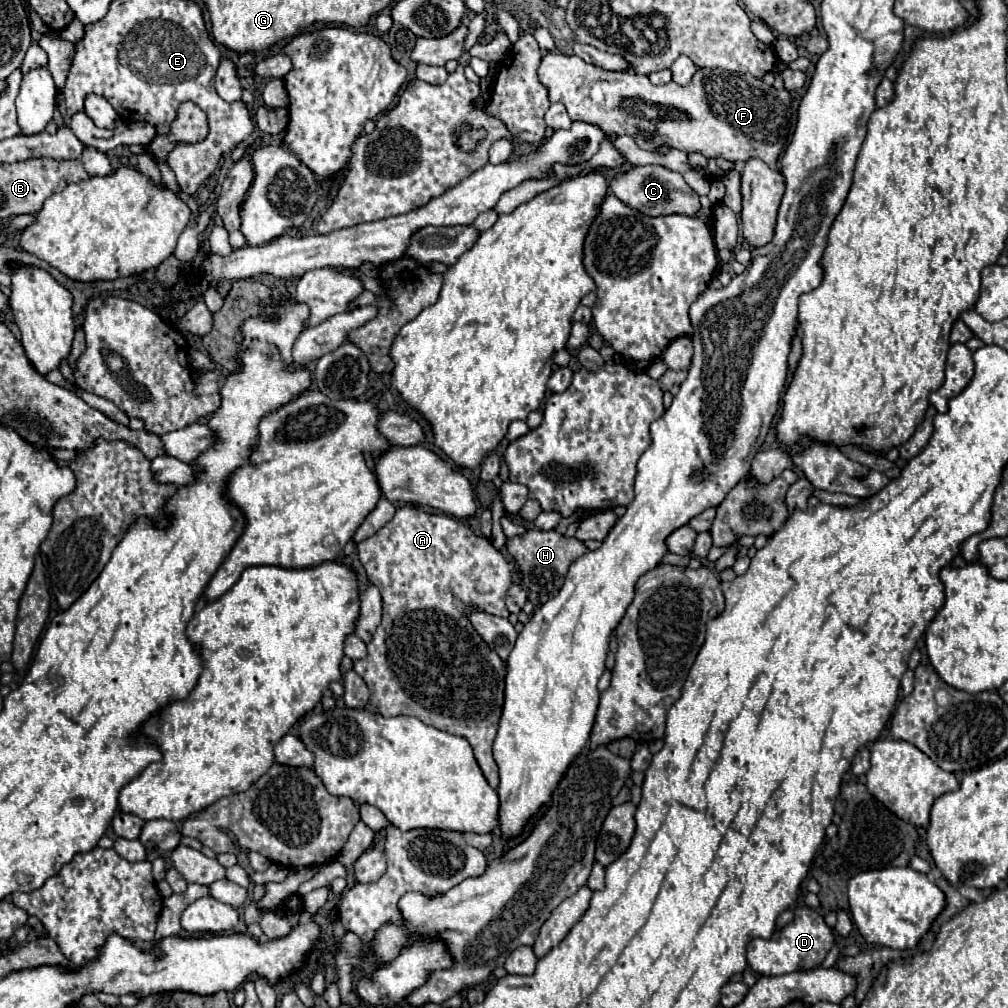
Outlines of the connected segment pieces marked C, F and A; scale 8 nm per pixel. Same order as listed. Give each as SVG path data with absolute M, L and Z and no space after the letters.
M634 166L622 176L614 176L610 180L610 192L626 206L640 210L642 214L648 214L648 216L684 214L684 216L696 218L700 212L700 196L686 184L682 174L672 172L664 166Z
M548 52L544 54L542 64L538 68L538 78L548 88L550 102L562 102L574 122L594 124L606 134L632 136L638 148L650 152L668 146L686 154L700 152L706 158L720 156L730 162L748 162L750 158L760 158L774 170L790 134L788 90L776 90L774 86L764 84L760 78L752 74L738 74L718 68L698 68L688 86L680 86L672 80L662 86L652 86L648 76L636 74L632 70L610 72L592 66L574 54Z
M412 506L396 510L394 518L374 536L358 544L358 556L368 580L380 590L384 614L368 644L368 656L354 662L354 670L370 690L370 702L382 716L416 716L428 726L462 736L470 742L476 762L488 784L498 788L498 766L492 756L492 742L504 706L504 662L488 650L488 644L474 630L468 616L474 610L508 618L506 590L512 586L512 562L492 546L488 538L476 536L468 526L448 514L432 514Z

